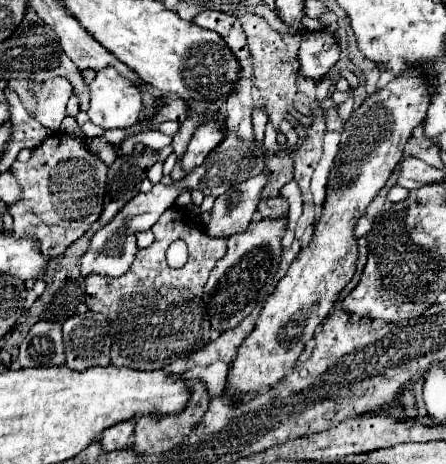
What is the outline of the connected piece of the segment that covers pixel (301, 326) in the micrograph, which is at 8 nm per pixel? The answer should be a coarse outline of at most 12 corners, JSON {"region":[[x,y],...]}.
{"region":[[416,71],[346,121],[308,247],[228,389],[278,383],[356,271],[356,221],[426,117]]}

